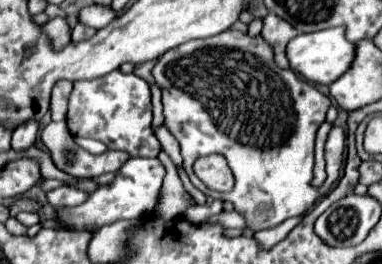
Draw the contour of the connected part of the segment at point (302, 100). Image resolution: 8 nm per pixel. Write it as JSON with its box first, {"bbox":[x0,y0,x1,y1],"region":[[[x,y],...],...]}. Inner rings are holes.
{"bbox":[153,29,345,231],"region":[[[227,29],[207,39],[187,41],[167,51],[159,59],[159,63],[153,67],[153,77],[163,91],[165,121],[181,145],[181,155],[185,159],[183,167],[191,183],[213,199],[229,199],[235,205],[235,211],[245,219],[249,229],[253,231],[269,229],[269,227],[283,223],[285,219],[307,213],[317,203],[317,199],[325,197],[333,189],[335,181],[339,179],[339,171],[343,163],[343,149],[345,149],[345,133],[341,127],[333,127],[325,143],[327,179],[321,187],[311,185],[313,181],[313,135],[317,133],[319,125],[325,121],[325,113],[331,107],[329,97],[319,93],[313,85],[303,81],[291,69],[279,69],[273,61],[271,47],[267,47],[261,35],[249,37],[247,33]],[[213,153],[223,155],[233,171],[235,185],[229,193],[217,193],[209,189],[193,173],[193,163],[199,157],[213,155]]]}

